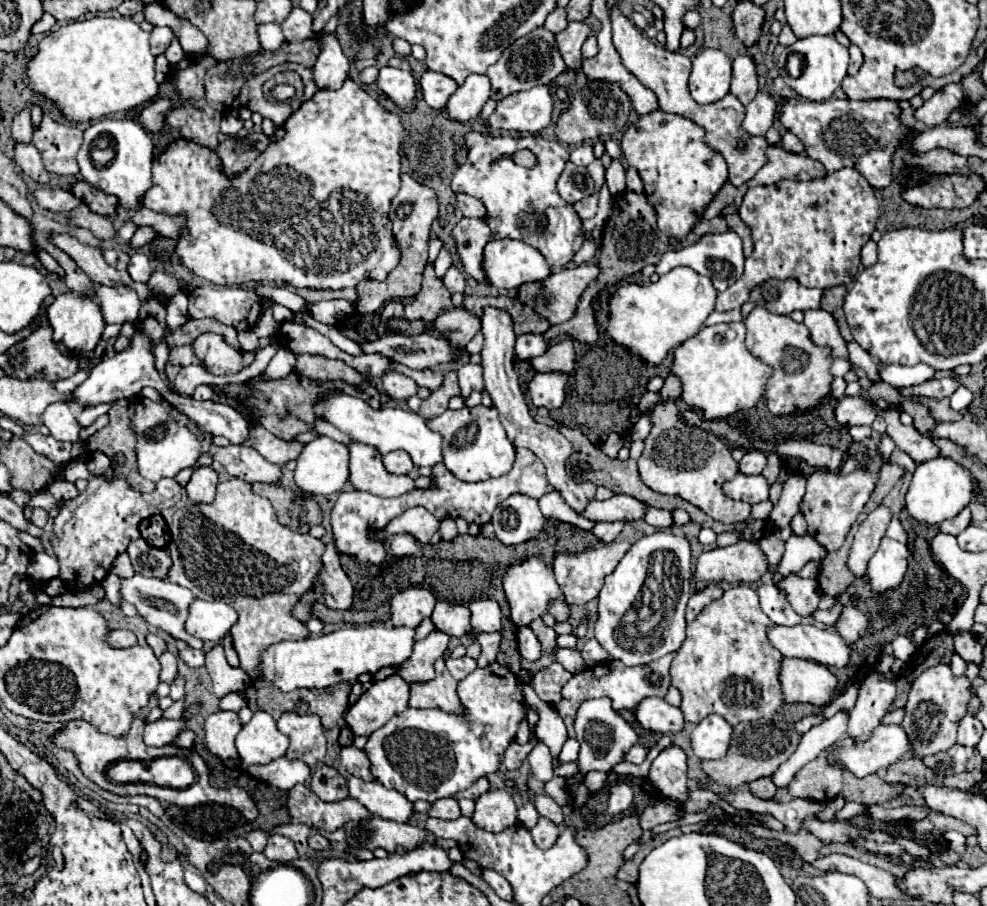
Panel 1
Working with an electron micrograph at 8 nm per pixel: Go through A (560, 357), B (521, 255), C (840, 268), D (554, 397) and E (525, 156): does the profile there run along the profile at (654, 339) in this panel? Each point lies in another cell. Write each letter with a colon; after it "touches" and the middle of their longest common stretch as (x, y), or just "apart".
A: apart
B: apart
C: touches (714, 301)
D: apart
E: apart

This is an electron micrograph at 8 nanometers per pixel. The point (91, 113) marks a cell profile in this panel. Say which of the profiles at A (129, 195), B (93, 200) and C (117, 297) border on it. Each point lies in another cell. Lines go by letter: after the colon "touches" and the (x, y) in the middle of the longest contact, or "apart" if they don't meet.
A: touches (105, 116)
B: apart
C: apart

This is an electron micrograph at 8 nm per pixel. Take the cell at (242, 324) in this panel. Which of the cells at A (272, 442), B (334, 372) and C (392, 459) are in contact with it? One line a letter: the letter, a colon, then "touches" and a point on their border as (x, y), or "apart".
A: apart
B: apart
C: apart

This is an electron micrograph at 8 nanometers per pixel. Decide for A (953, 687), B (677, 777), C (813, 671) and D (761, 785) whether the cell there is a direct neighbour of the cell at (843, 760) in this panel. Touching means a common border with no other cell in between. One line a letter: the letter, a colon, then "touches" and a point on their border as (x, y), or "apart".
A: touches (909, 738)
B: apart
C: apart
D: apart

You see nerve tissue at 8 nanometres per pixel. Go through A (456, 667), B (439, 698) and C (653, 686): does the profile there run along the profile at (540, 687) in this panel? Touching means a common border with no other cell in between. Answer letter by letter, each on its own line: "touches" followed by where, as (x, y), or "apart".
A: apart
B: apart
C: touches (561, 690)

